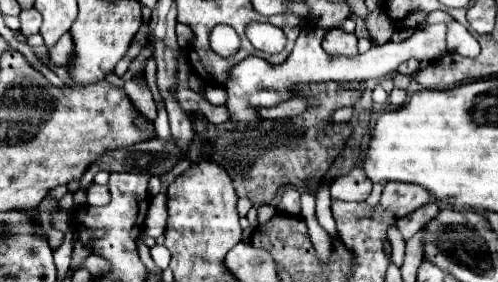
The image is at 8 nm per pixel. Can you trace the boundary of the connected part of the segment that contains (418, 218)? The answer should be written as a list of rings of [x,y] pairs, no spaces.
[[[428,202],[426,206],[414,210],[414,212],[408,214],[406,218],[400,218],[400,220],[396,222],[396,226],[398,226],[398,230],[402,232],[404,240],[412,238],[418,230],[422,230],[422,228],[426,226],[426,222],[428,222],[430,218],[434,218],[434,214],[438,214],[438,210],[440,210],[440,206],[438,206],[436,202]]]

